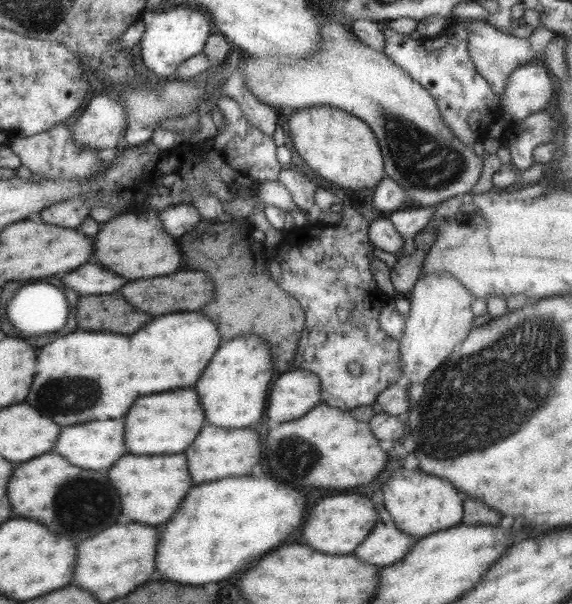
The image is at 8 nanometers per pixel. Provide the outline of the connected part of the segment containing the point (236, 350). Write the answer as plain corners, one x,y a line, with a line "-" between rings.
241,334
225,341
203,370
194,385
203,405
209,425
225,429
251,427
265,413
269,397
269,383
273,373
273,357
269,343
253,334

